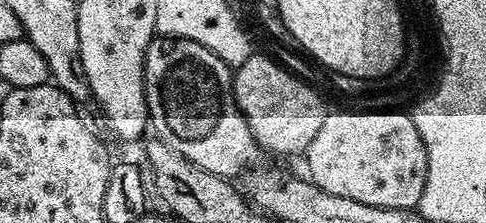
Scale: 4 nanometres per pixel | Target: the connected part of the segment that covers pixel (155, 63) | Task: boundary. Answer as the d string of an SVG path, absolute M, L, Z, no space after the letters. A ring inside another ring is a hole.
M155 37L146 50L144 77L148 123L168 149L221 179L233 180L257 164L258 142L234 104L232 68L216 53L196 41Z

